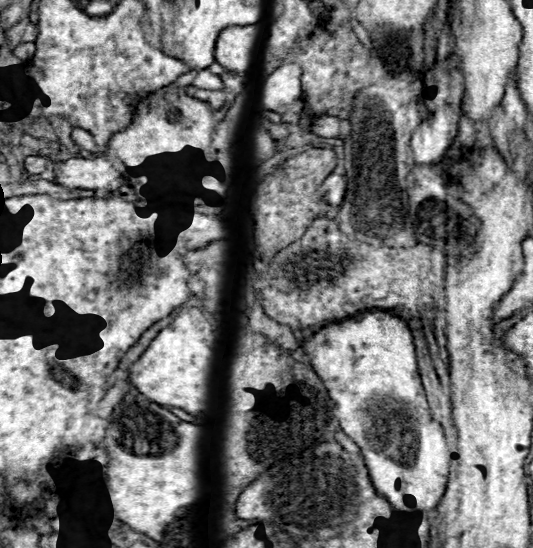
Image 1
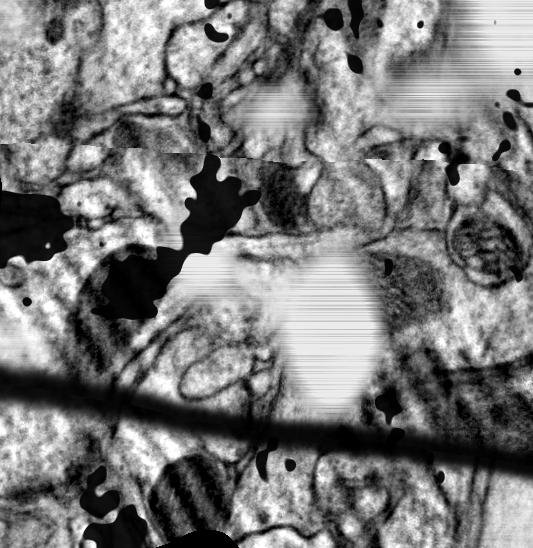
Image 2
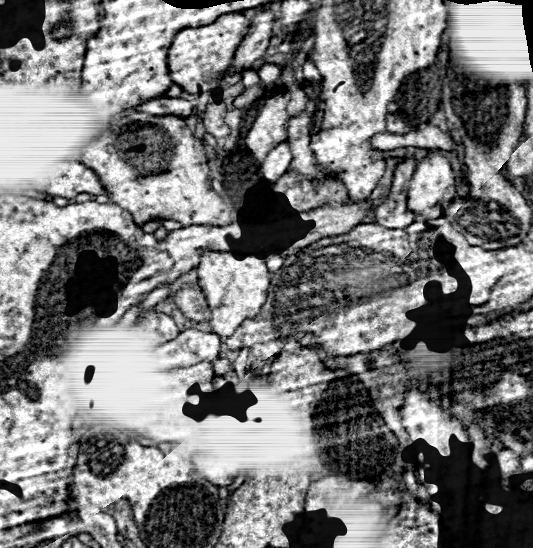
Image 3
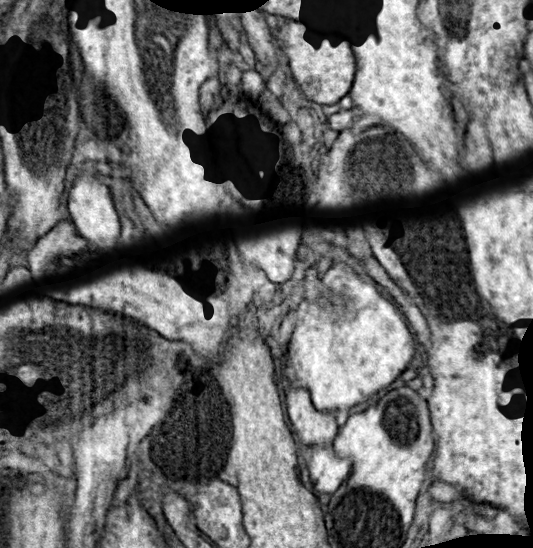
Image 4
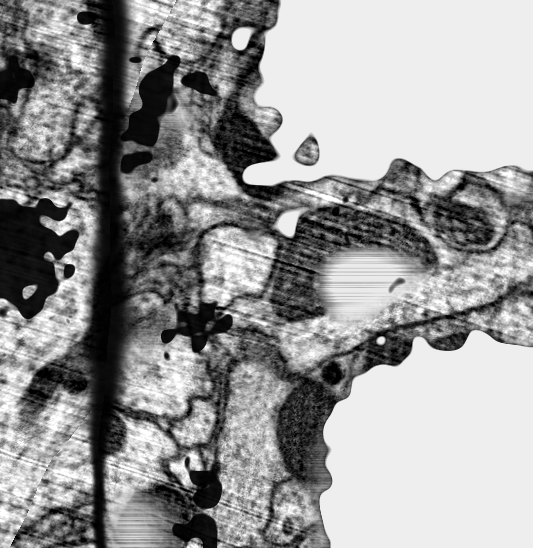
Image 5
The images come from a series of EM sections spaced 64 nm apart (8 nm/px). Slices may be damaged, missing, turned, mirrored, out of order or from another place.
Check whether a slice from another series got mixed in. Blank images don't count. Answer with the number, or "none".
none

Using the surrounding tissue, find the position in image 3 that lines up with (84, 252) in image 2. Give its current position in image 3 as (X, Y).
(51, 230)

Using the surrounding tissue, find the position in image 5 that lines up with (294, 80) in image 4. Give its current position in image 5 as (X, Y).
(219, 39)

